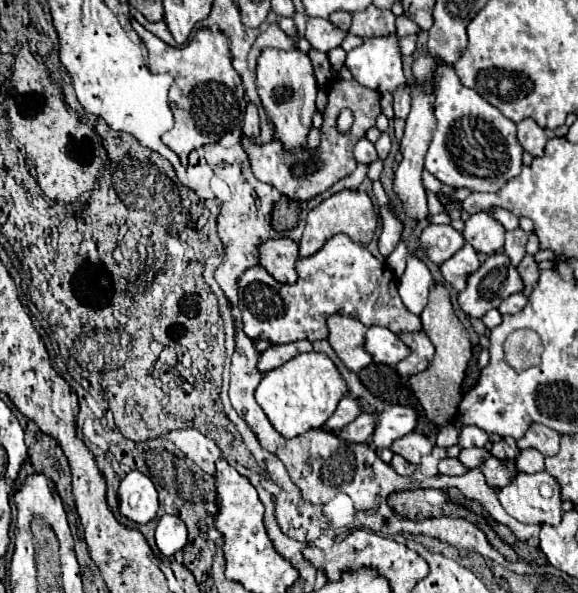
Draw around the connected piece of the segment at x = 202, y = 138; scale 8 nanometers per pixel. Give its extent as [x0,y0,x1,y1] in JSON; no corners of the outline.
[132,19,244,163]

